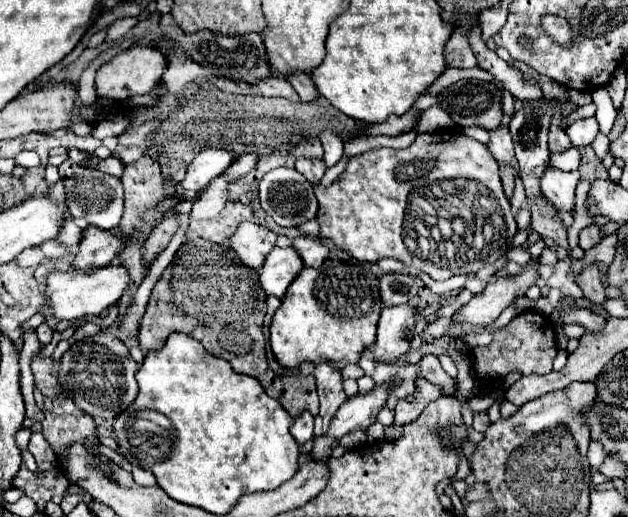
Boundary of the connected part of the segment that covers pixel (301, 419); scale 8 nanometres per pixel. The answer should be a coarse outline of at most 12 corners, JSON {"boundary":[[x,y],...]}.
{"boundary":[[302,412],[294,420],[290,434],[298,444],[312,440],[314,418]]}

